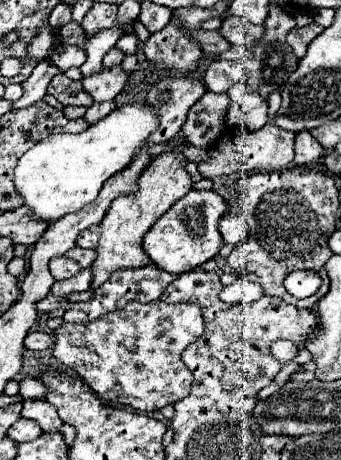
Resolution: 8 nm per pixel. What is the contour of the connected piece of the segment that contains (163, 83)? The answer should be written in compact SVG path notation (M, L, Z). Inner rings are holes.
M166 77L160 79L150 91L146 101L160 111L160 127L148 143L164 143L174 139L190 111L190 107L206 93L202 79L190 77Z

